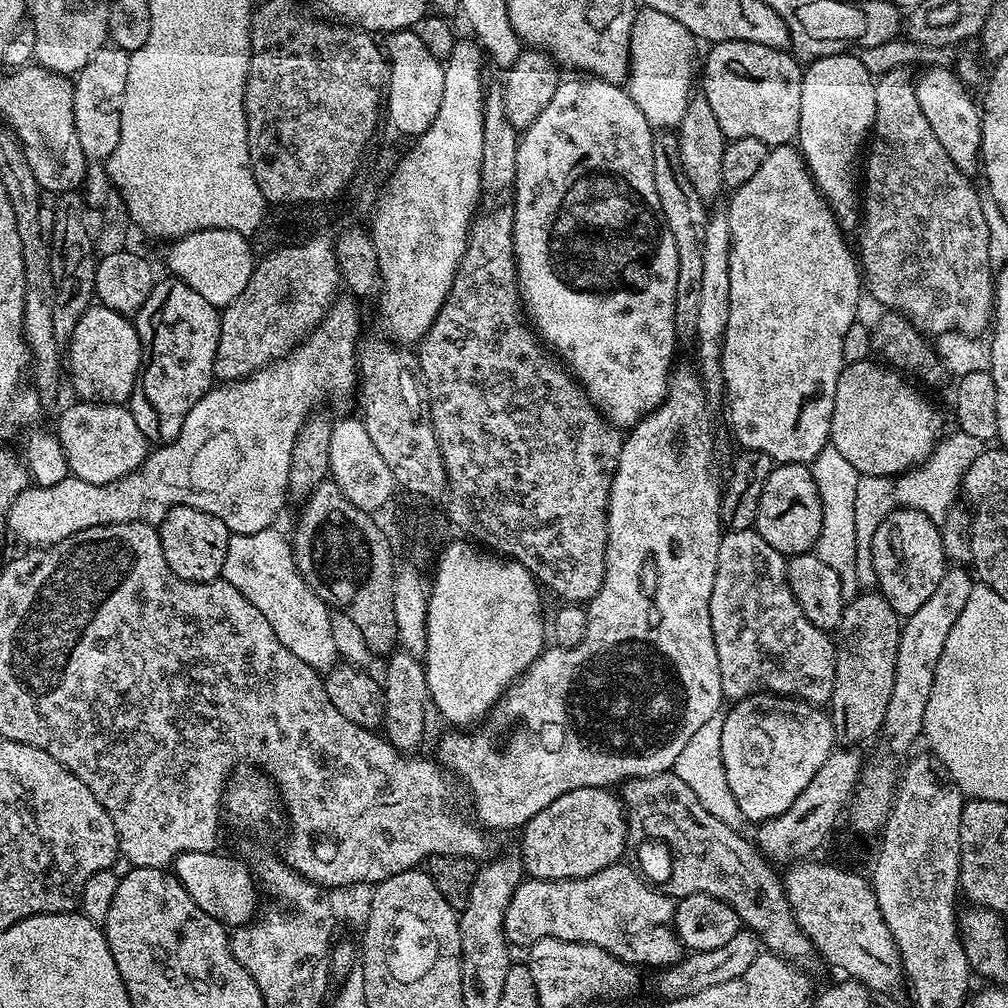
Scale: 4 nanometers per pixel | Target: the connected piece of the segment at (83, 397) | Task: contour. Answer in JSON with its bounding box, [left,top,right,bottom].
[66,303,140,405]

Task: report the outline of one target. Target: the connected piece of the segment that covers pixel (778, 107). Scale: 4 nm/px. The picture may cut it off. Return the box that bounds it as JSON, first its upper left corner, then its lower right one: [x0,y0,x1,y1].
[702,40,802,146]

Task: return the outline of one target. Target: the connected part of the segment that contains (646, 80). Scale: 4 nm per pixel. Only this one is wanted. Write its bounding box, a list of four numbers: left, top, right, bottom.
[626,7,697,130]

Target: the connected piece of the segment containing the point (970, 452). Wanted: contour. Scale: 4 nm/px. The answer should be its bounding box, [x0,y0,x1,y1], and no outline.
[854,430,985,590]

